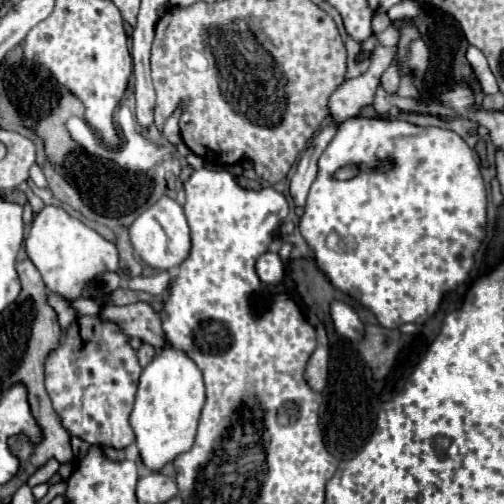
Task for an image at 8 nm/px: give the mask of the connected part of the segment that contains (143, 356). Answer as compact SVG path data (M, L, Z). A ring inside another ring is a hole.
M142 343L142 347L136 351L136 357L138 357L140 367L146 367L152 361L154 355L156 355L156 349L150 343Z

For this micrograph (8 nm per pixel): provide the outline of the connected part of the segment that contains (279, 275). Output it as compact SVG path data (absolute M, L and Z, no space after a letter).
M264 253L256 259L256 275L266 285L276 285L284 279L284 263L276 253Z

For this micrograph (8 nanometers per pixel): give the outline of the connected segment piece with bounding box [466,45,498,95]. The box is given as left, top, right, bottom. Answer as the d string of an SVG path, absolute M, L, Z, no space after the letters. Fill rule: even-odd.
M469 46L466 51L466 59L468 60L474 75L478 77L480 85L482 85L482 91L484 95L492 95L492 93L498 93L498 85L496 85L496 79L486 63L486 57L480 49L476 49L474 46Z

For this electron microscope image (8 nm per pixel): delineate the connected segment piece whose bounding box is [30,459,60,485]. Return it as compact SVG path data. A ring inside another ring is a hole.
M50 459L42 469L38 469L34 475L32 475L32 479L30 479L30 485L38 485L38 483L46 483L56 471L58 471L58 467L60 467L60 463L56 461L56 459Z

